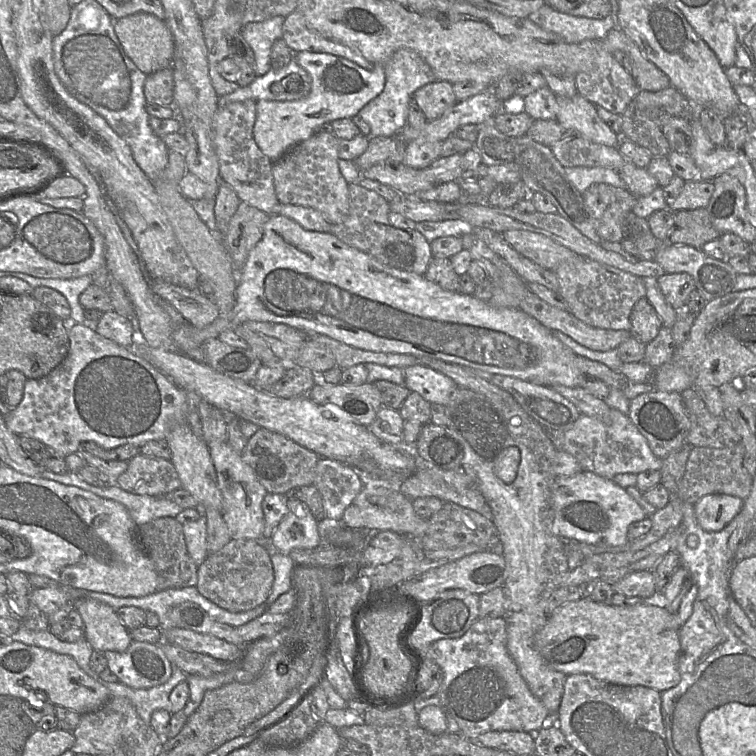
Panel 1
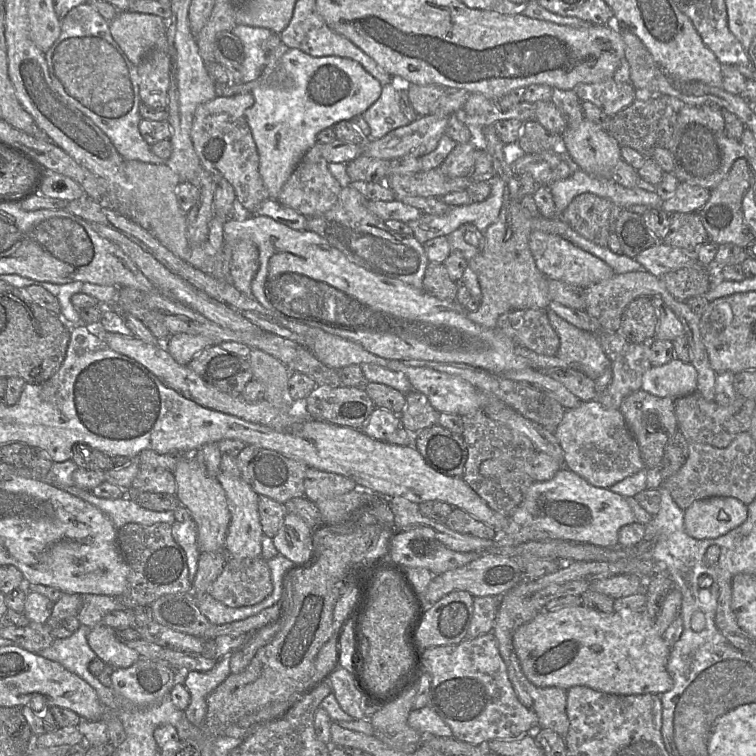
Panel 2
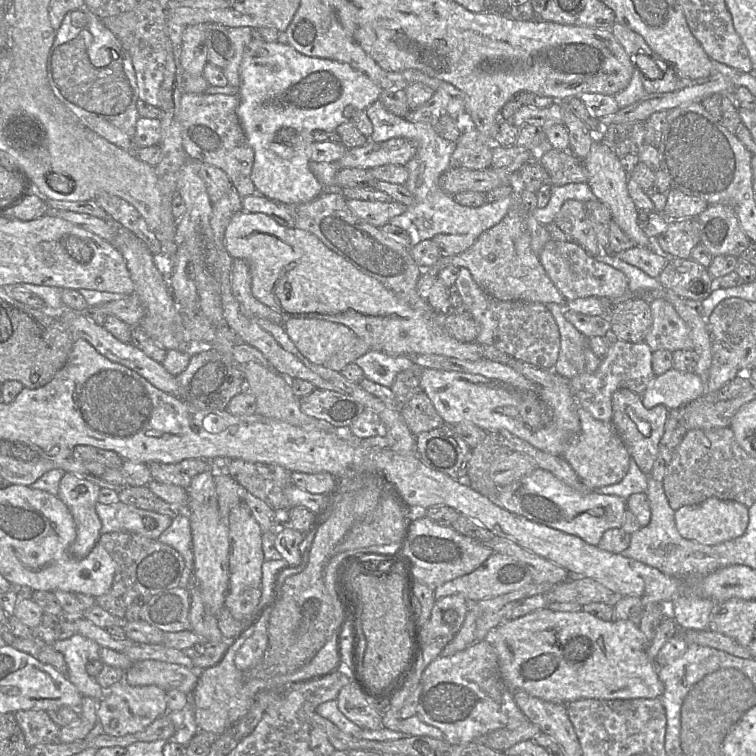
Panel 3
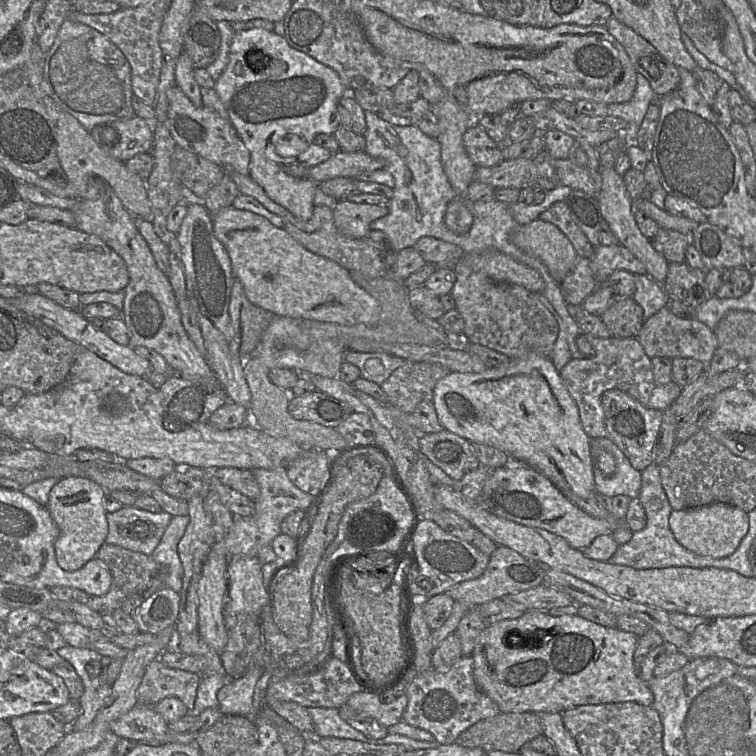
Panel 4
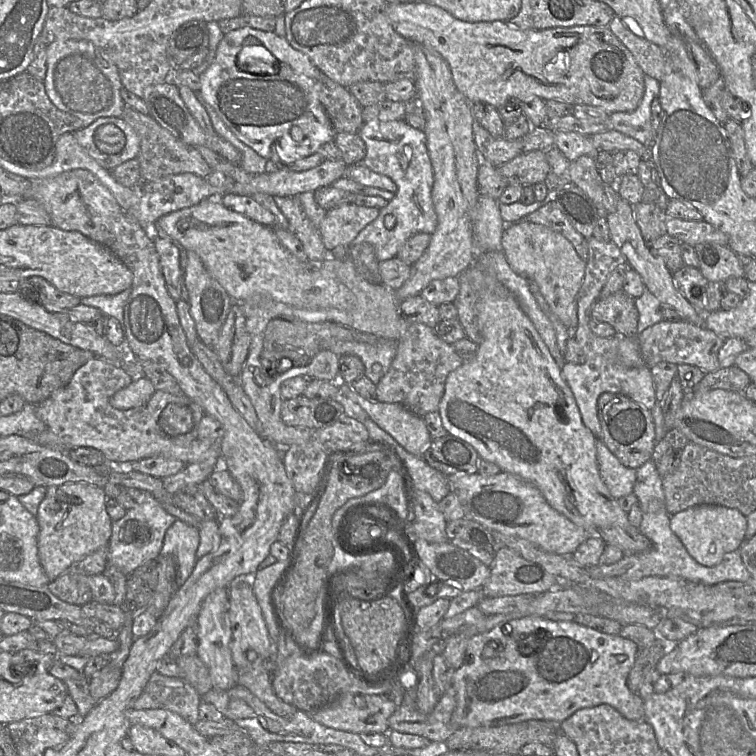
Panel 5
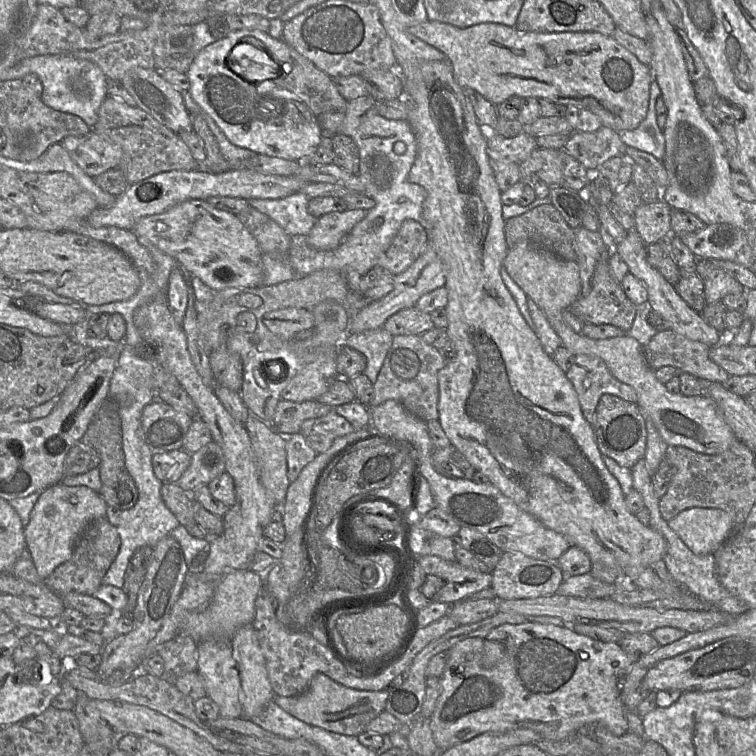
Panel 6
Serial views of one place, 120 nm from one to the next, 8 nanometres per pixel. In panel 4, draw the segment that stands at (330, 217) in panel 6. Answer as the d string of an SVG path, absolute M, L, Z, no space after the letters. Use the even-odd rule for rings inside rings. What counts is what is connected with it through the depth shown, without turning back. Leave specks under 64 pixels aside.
M343 199L336 203L332 210L334 223L340 233L351 238L363 238L368 235L370 224L374 220L389 213L389 206Z

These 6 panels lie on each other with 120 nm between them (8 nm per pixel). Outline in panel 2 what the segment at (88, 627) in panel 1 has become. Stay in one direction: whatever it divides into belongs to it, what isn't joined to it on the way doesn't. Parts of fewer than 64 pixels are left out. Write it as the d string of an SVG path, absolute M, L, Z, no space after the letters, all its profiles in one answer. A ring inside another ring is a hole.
M99 624L91 628L88 634L88 644L106 665L113 668L127 668L137 662L140 655L123 643L114 629Z

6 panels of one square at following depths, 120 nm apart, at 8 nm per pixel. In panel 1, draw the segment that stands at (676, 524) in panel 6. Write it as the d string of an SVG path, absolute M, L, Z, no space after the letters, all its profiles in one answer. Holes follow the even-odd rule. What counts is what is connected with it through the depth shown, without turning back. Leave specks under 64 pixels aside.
M709 494L694 504L699 526L706 532L723 530L742 510L744 500L725 494Z

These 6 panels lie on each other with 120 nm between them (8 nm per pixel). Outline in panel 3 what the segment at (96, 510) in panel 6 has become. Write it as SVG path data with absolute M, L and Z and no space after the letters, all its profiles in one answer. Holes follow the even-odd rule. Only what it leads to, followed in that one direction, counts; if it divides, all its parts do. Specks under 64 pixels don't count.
M65 473L60 481L58 497L69 508L77 530L77 537L70 547L70 554L75 559L85 558L98 543L102 534L102 523L96 512L100 489L101 488L98 485L73 473Z

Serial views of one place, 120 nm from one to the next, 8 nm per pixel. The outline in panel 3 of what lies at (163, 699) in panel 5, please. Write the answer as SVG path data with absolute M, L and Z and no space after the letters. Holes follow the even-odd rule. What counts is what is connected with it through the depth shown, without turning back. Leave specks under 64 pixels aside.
M140 660L125 671L124 680L131 686L155 685L166 692L176 689L189 695L196 686L198 671L175 663Z

